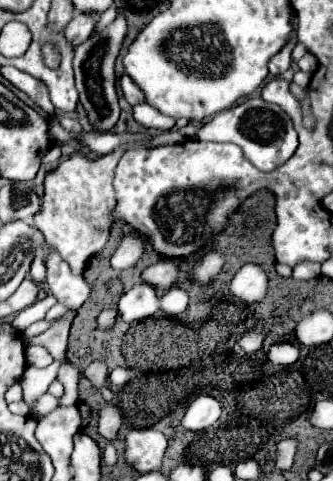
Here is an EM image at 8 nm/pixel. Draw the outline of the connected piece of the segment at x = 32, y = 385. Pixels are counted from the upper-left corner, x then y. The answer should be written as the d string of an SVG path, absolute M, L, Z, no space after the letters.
M52 362L52 364L50 364L48 368L44 368L44 370L32 368L32 366L28 366L28 368L24 370L24 376L20 378L20 386L22 386L22 390L24 390L24 400L28 402L28 406L30 406L32 412L34 412L34 402L36 402L36 398L42 396L42 394L48 390L48 386L54 382L56 372L58 372L58 366L60 366L60 362Z

